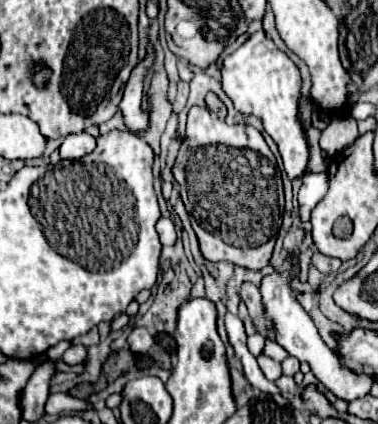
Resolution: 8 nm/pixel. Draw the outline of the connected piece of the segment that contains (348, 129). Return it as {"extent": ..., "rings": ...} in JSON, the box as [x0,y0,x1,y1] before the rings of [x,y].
{"extent":[320,116,358,156],"rings":[[[338,116],[334,118],[320,136],[320,148],[328,156],[336,156],[346,146],[350,146],[358,138],[358,126],[352,116]]]}

